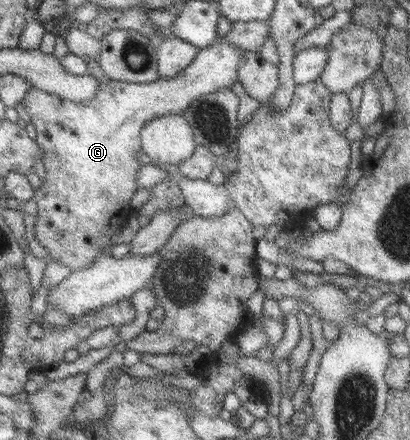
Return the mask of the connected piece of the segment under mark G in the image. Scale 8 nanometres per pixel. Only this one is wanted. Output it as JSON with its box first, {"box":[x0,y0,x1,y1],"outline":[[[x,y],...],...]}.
{"box":[24,40,247,271],"outline":[[[216,40],[209,47],[201,48],[198,58],[177,77],[160,77],[151,83],[101,82],[99,94],[87,102],[73,102],[31,87],[24,99],[25,110],[36,128],[36,141],[45,151],[41,161],[46,170],[42,186],[36,189],[32,197],[38,206],[34,234],[36,241],[48,250],[52,263],[57,262],[73,271],[92,267],[101,255],[108,254],[107,248],[111,247],[113,237],[118,234],[123,222],[136,211],[131,207],[131,199],[139,191],[139,171],[142,166],[139,151],[142,151],[143,128],[153,119],[184,113],[195,100],[207,94],[232,88],[239,81],[242,53],[247,51],[234,47],[233,43]]]}

